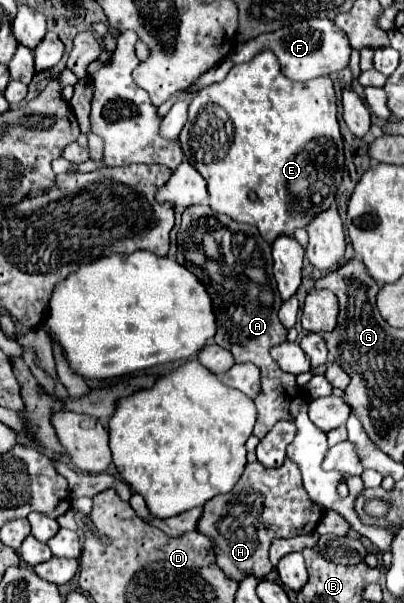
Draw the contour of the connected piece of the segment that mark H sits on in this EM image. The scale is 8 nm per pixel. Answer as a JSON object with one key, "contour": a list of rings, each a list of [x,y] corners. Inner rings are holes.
{"contour":[[[286,459],[278,469],[264,469],[256,461],[246,465],[234,491],[216,495],[204,505],[196,529],[206,537],[212,537],[218,567],[240,583],[248,575],[264,579],[272,571],[268,547],[274,537],[296,537],[302,535],[304,529],[316,529],[322,513],[324,507],[308,497],[300,471],[292,461]]]}

